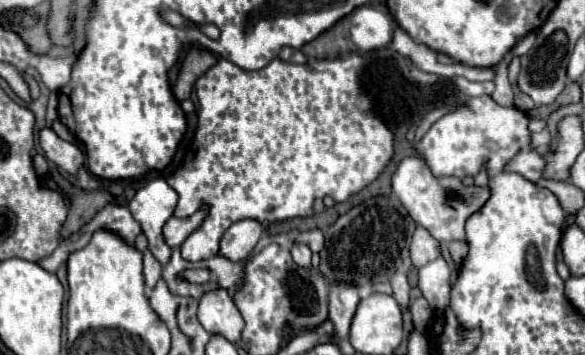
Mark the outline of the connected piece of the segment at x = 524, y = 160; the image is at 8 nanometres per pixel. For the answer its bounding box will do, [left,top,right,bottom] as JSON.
[504,149,544,181]

